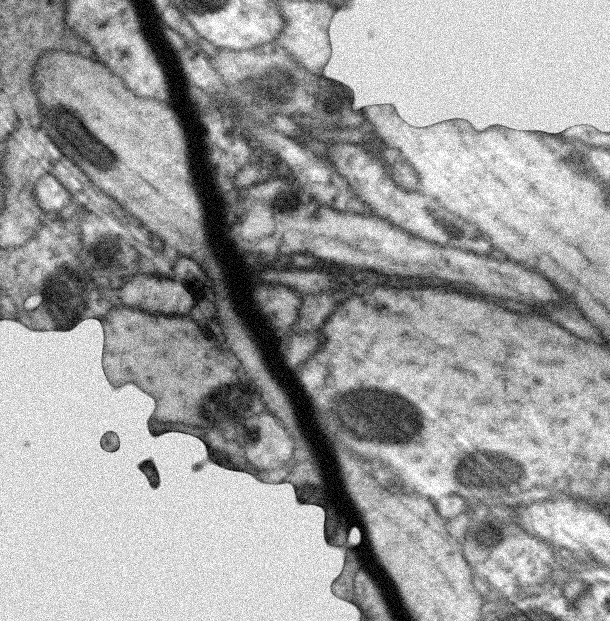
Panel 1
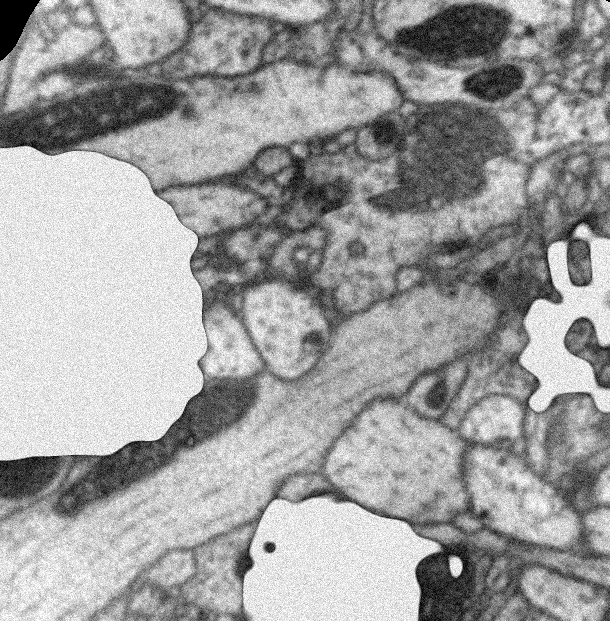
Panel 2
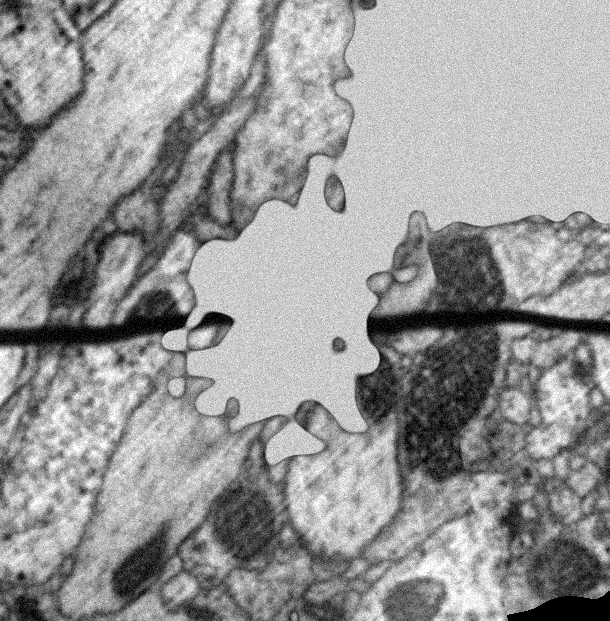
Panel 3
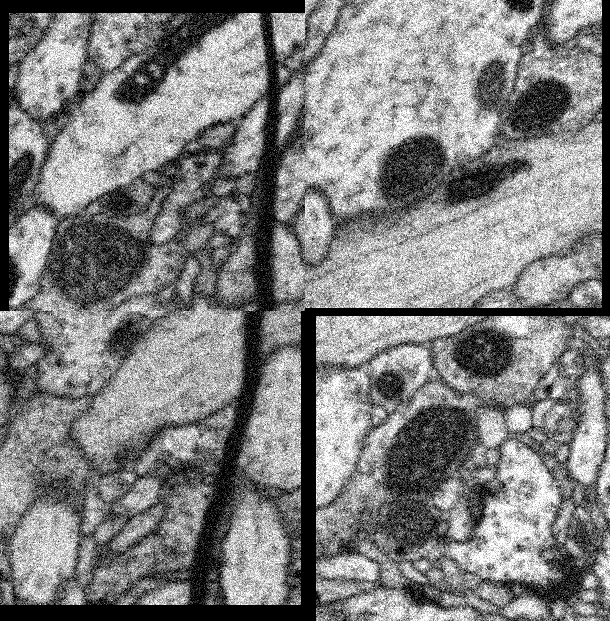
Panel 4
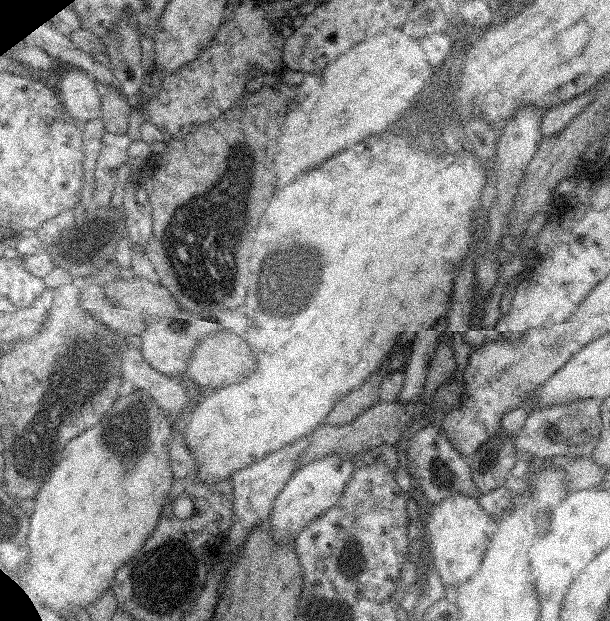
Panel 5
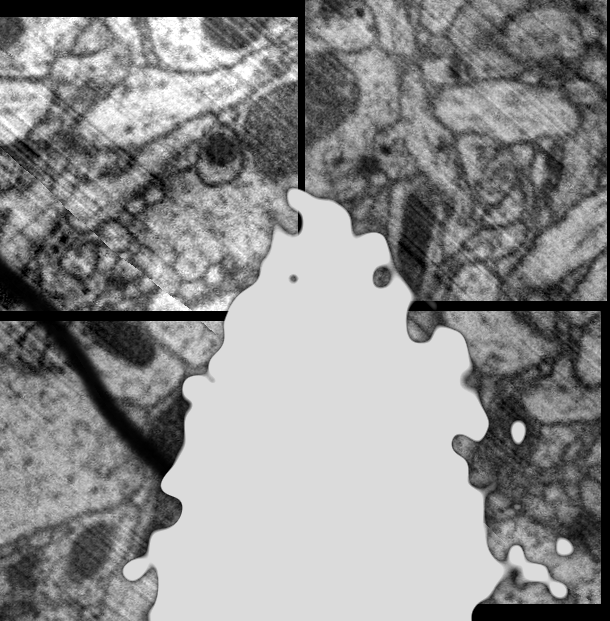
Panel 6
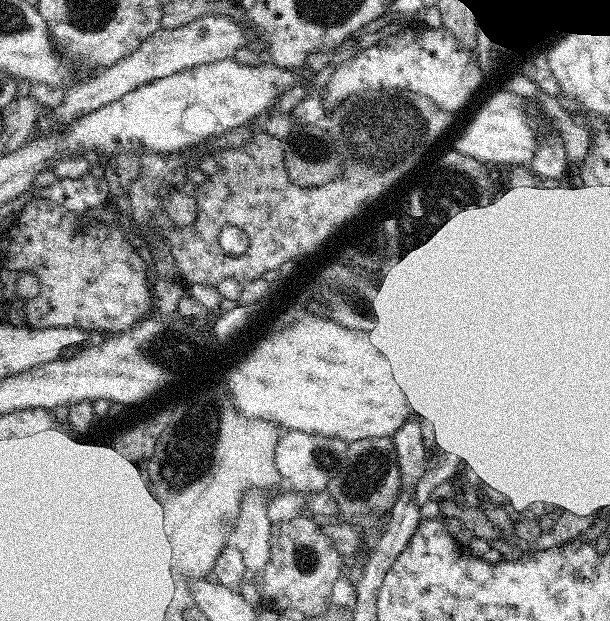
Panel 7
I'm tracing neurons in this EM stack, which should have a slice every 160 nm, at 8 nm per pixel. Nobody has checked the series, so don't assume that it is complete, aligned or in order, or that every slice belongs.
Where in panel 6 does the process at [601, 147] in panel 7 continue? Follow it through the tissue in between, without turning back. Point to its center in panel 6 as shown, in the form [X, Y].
[576, 164]

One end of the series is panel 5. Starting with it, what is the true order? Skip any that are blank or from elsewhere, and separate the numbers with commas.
5, 3, 1, 4, 2, 6, 7

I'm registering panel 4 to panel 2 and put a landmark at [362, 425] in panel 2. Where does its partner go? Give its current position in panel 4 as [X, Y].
[281, 338]

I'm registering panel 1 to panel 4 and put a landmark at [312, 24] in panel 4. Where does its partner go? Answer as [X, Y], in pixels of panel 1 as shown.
[539, 292]

